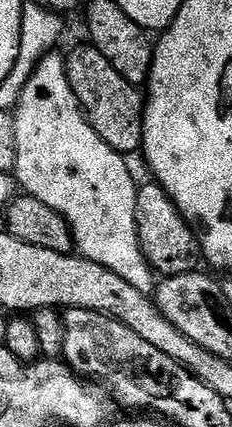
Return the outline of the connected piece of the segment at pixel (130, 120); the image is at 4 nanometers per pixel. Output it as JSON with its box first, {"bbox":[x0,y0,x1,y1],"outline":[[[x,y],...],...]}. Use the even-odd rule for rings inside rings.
{"bbox":[66,45,145,155],"outline":[[[92,45],[68,53],[66,65],[68,82],[82,109],[88,114],[92,129],[117,153],[130,155],[136,150],[138,152],[142,148],[145,102],[140,88],[119,75],[119,71]]]}

